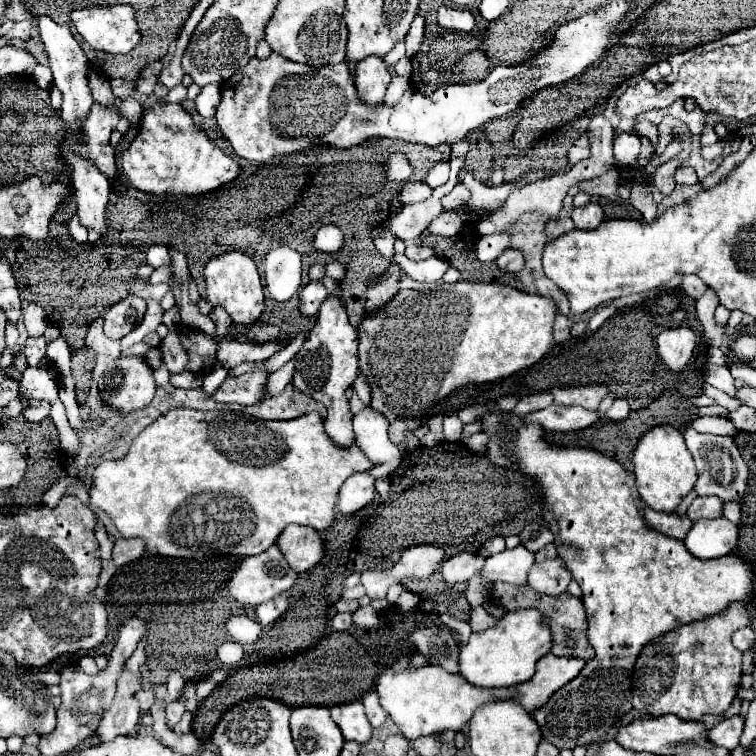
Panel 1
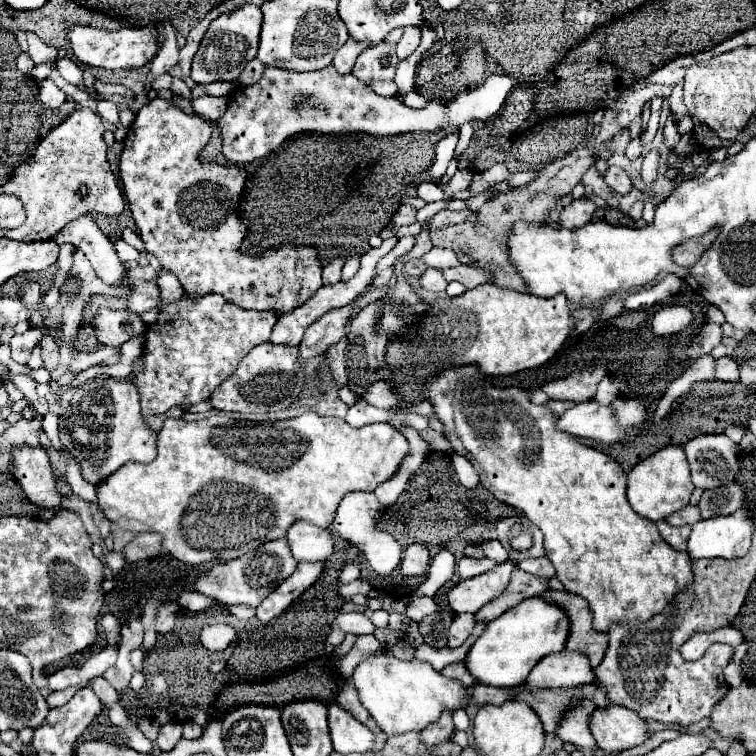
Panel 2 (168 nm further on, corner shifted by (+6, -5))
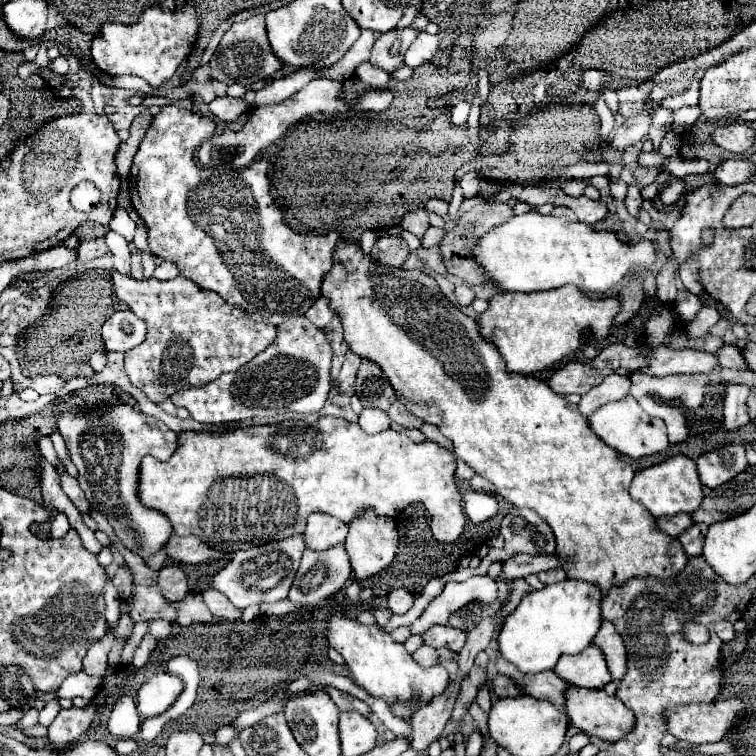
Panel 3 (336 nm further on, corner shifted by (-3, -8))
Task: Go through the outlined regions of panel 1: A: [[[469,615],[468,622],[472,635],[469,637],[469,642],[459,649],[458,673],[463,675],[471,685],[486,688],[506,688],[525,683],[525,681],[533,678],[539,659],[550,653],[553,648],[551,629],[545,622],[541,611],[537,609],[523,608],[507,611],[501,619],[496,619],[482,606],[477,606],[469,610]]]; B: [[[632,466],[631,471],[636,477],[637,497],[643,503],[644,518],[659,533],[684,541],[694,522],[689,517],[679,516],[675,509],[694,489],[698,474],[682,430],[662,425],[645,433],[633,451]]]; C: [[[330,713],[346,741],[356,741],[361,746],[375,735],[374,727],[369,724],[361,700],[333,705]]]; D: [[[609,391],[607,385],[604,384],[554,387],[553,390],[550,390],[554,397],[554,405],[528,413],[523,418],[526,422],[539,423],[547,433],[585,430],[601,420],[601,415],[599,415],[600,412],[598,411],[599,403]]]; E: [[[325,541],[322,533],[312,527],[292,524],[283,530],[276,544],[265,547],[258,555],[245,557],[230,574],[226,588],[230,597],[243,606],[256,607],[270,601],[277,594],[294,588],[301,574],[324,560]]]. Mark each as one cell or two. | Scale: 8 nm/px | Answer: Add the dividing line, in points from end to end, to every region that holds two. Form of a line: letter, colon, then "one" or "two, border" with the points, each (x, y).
A: two, border (497, 619), (491, 626), (472, 633)
B: two, border (643, 506), (646, 505), (654, 510), (666, 513), (674, 512)
C: one
D: two, border (554, 404), (581, 404), (597, 410)
E: two, border (275, 544), (280, 548), (284, 559), (301, 573)

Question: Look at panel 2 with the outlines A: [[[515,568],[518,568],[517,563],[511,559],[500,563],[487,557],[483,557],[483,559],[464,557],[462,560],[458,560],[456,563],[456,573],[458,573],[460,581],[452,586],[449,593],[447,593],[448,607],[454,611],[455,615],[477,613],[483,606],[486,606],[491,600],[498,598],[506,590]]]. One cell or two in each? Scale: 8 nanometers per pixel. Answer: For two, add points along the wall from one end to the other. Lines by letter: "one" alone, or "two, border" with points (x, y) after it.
A: two, border (498, 563), (482, 573), (460, 579)

